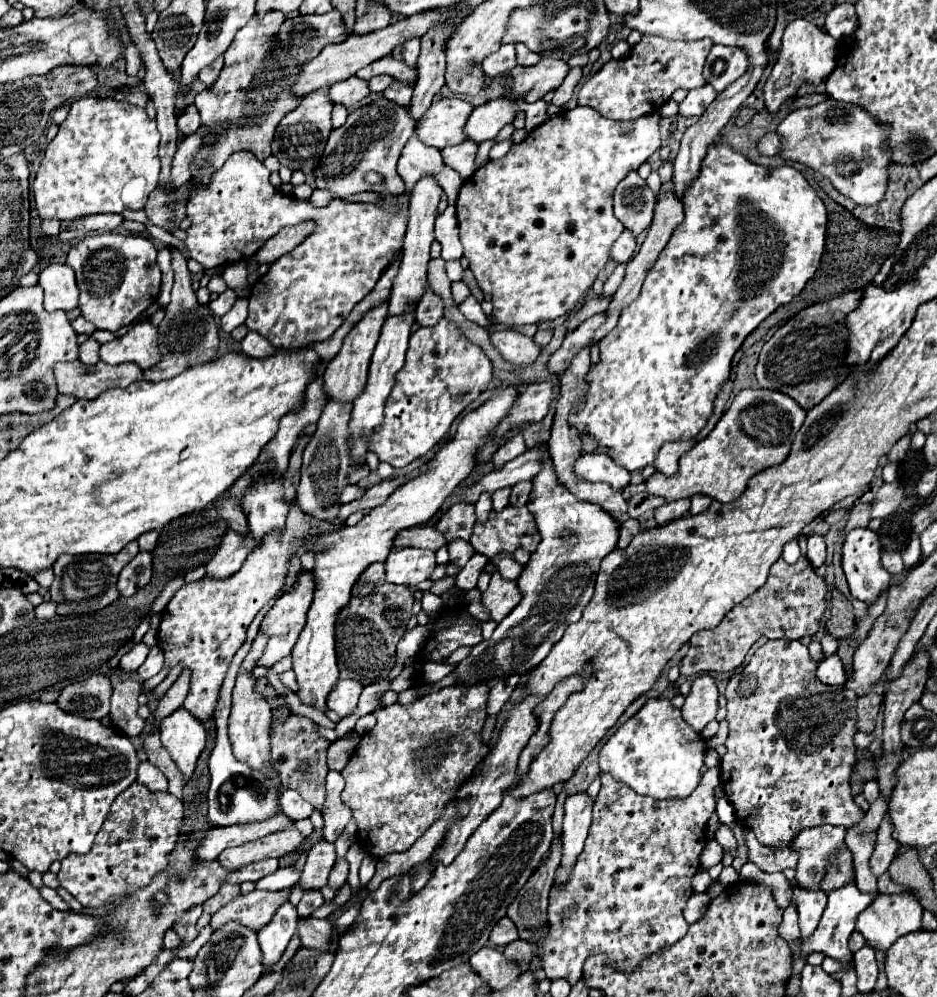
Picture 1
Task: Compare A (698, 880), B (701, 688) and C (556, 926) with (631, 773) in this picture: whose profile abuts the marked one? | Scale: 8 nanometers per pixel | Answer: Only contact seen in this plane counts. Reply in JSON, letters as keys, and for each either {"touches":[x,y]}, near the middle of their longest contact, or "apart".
{"A":"apart","B":{"touches":[687,722]},"C":{"touches":[648,795]}}

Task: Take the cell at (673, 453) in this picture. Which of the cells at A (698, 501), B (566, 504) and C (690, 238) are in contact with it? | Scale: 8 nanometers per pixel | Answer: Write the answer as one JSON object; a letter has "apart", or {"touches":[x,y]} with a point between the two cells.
{"A":"apart","B":"apart","C":{"touches":[669,441]}}

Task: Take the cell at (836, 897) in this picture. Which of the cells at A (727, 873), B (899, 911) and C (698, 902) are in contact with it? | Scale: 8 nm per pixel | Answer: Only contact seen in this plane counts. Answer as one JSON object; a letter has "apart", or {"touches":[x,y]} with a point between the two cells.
{"A":"apart","B":{"touches":[862,911]},"C":"apart"}

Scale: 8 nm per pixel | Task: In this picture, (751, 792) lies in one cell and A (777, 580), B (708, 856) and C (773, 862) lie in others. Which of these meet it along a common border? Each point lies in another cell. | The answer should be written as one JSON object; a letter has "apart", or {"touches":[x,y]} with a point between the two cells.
{"A":{"touches":[785,638]},"B":"apart","C":{"touches":[762,843]}}

